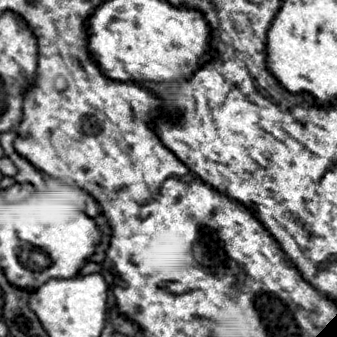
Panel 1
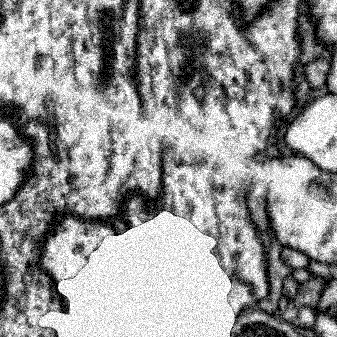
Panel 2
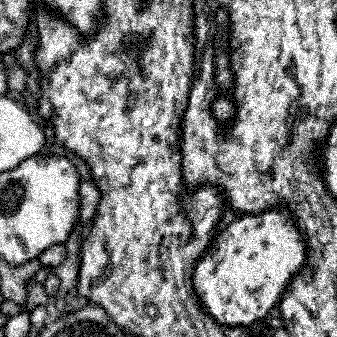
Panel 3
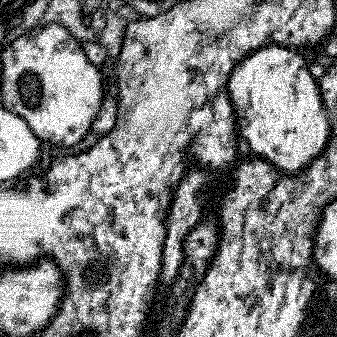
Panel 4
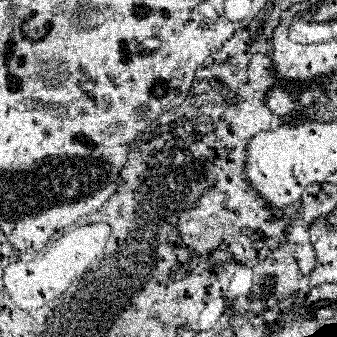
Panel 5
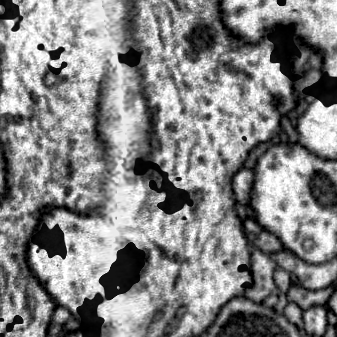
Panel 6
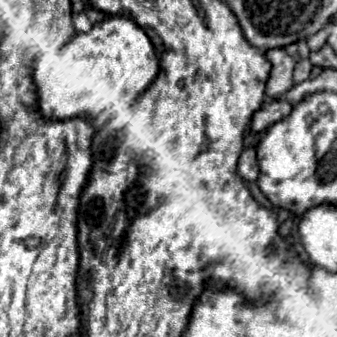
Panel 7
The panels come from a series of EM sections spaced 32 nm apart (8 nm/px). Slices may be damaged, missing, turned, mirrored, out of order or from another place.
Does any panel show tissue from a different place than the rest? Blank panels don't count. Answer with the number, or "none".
5

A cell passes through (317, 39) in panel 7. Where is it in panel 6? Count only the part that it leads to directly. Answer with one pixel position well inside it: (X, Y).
(295, 315)

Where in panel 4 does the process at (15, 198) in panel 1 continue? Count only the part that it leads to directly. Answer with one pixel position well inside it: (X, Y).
(97, 54)

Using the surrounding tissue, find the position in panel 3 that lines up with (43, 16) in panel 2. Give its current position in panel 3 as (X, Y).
(287, 18)

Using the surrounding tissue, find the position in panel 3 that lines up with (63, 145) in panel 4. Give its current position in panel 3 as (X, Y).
(60, 155)

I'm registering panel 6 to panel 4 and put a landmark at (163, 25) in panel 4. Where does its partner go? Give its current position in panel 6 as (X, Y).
(220, 295)

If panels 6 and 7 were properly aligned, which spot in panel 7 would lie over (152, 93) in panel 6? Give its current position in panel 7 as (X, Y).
(139, 229)

